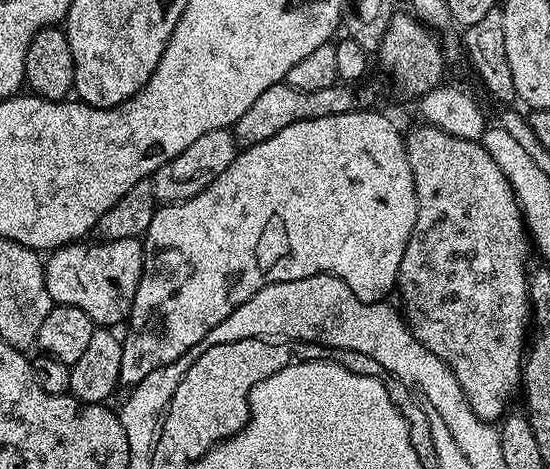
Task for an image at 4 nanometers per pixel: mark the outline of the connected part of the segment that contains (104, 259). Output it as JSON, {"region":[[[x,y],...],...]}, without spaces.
{"region":[[[108,239],[106,241],[76,241],[66,247],[57,247],[46,256],[43,272],[52,304],[76,307],[103,329],[118,328],[118,323],[128,318],[137,297],[137,285],[143,272],[143,244],[139,239]]]}

